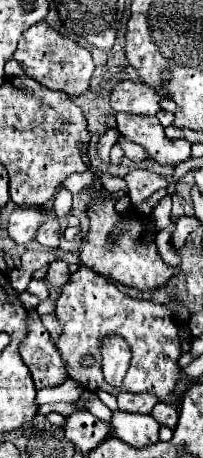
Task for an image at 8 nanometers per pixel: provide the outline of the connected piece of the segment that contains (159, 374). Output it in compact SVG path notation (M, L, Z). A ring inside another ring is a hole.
M80 267L76 273L72 273L70 283L62 287L62 295L56 303L56 317L62 323L62 335L56 343L66 367L68 377L78 381L90 391L108 391L112 395L118 395L122 391L130 393L152 393L164 403L178 403L180 399L172 395L176 381L180 377L178 369L178 357L180 357L180 339L178 339L178 323L172 317L172 311L166 305L158 305L152 301L132 299L116 289L112 281L106 277L94 273L92 269ZM108 333L120 333L130 349L132 349L132 361L130 369L122 381L120 387L112 387L102 377L102 359L100 359L100 347L98 341L104 339ZM90 355L92 365L86 367L82 359Z

